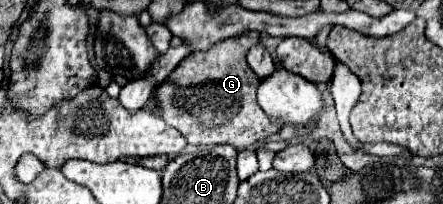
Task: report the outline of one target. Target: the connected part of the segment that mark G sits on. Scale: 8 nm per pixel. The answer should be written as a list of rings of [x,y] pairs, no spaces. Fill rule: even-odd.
[[[248,31],[242,39],[224,39],[218,47],[210,47],[210,51],[188,55],[168,75],[166,83],[176,89],[172,95],[158,95],[158,107],[162,111],[162,119],[178,129],[190,145],[228,143],[242,151],[282,131],[278,123],[270,123],[270,119],[266,119],[266,113],[256,103],[260,79],[250,71],[246,53],[258,41],[260,35],[256,31]]]

